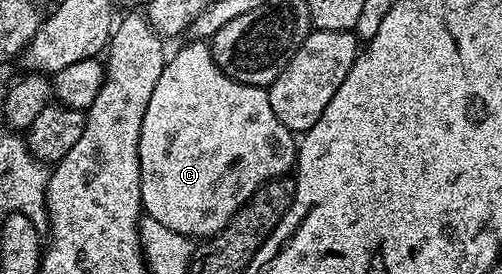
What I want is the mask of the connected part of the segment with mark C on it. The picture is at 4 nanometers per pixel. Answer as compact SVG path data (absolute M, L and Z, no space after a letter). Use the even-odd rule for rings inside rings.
M193 40L188 44L190 46L183 47L174 58L172 55L166 61L163 76L159 76L159 84L155 84L155 92L151 92L151 104L147 104L147 112L143 112L143 124L139 132L141 209L151 220L163 224L163 228L171 232L185 234L191 240L204 240L218 234L263 183L271 181L272 178L284 178L296 167L299 142L294 131L287 129L283 120L275 116L275 111L271 109L268 89L248 86L228 78L213 62L213 51L204 41Z

